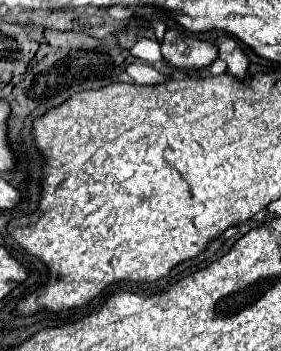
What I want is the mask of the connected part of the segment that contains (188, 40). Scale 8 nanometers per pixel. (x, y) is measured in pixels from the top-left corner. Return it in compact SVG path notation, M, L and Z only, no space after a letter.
M168 29L162 39L162 57L172 67L200 69L210 65L218 57L218 47L178 29Z

